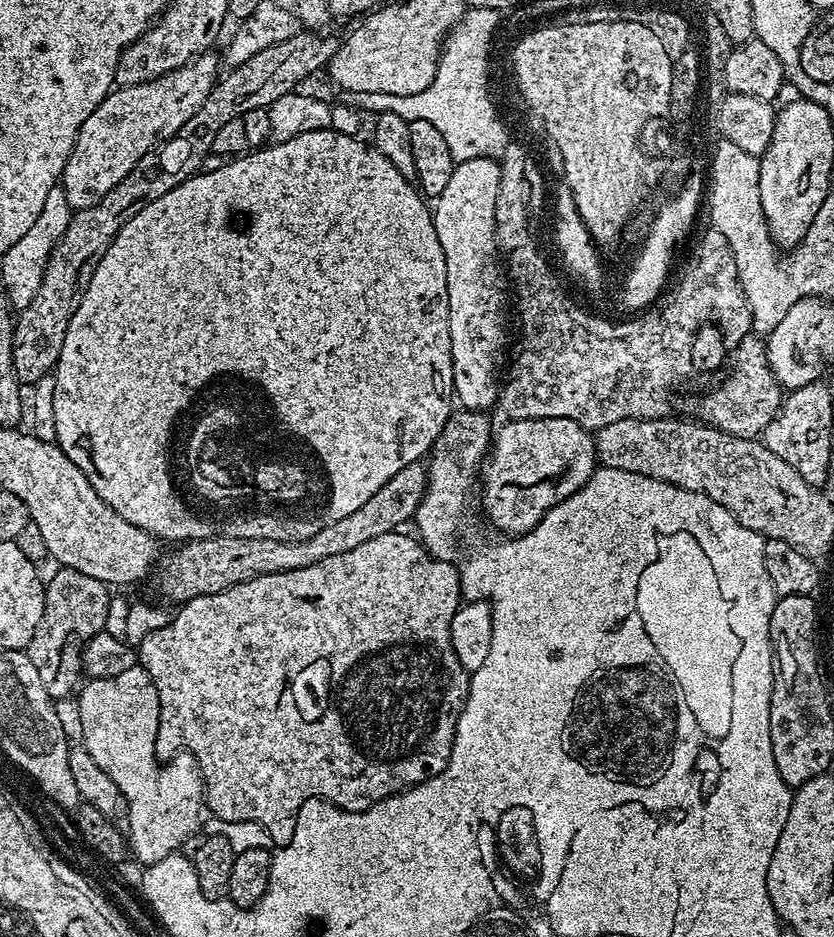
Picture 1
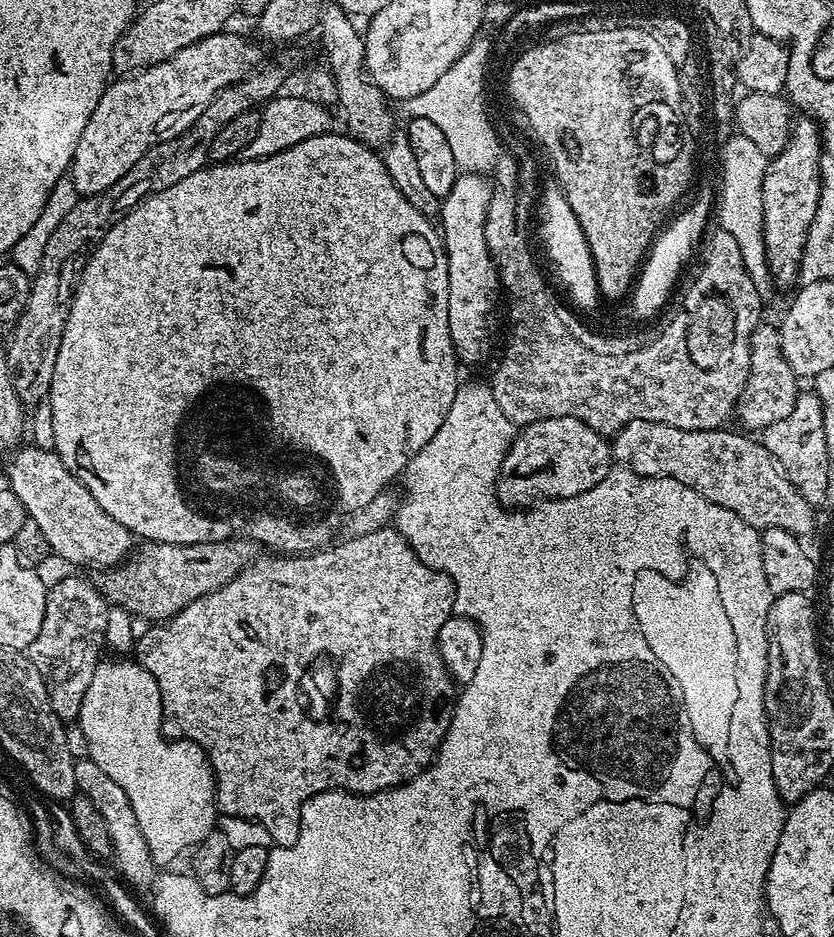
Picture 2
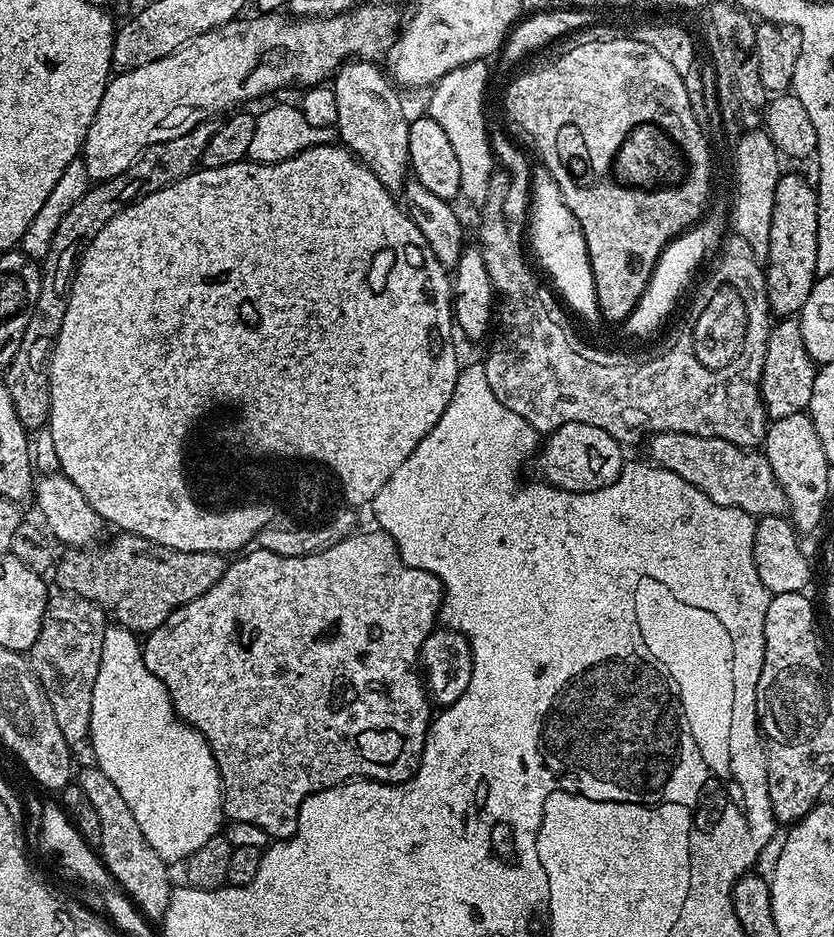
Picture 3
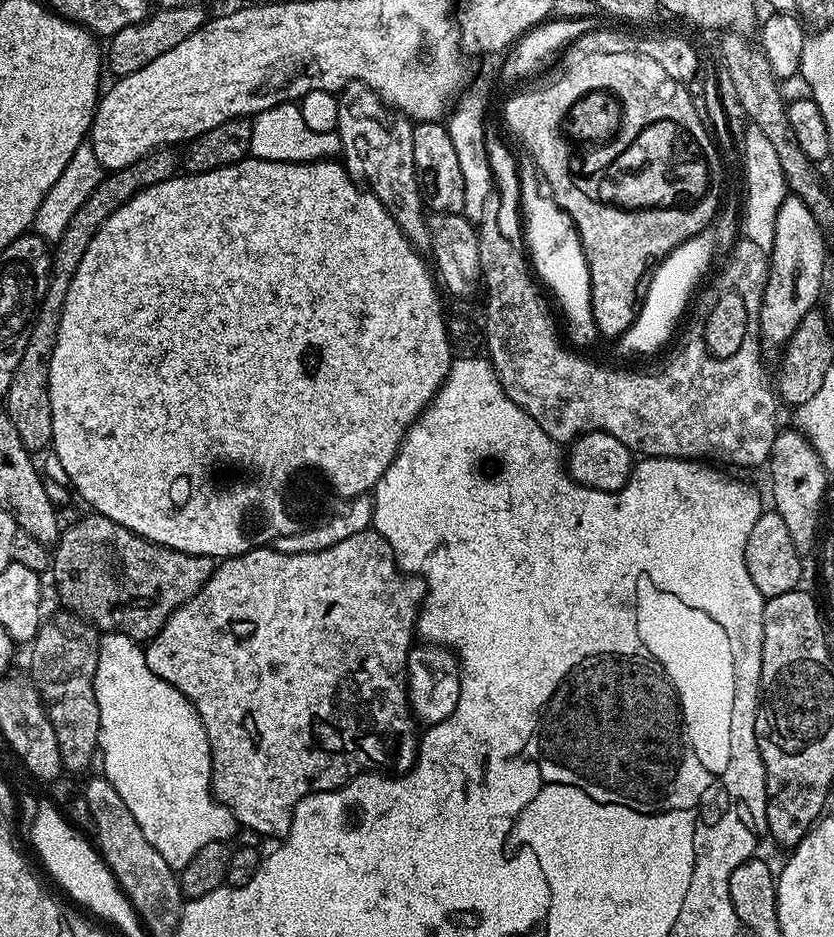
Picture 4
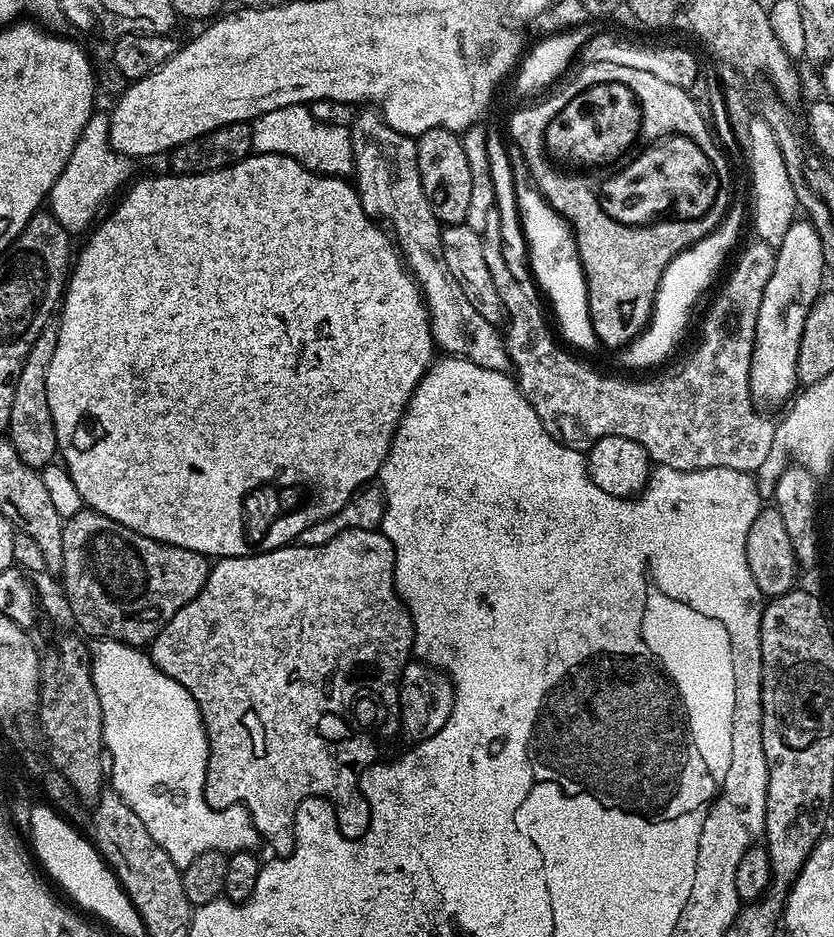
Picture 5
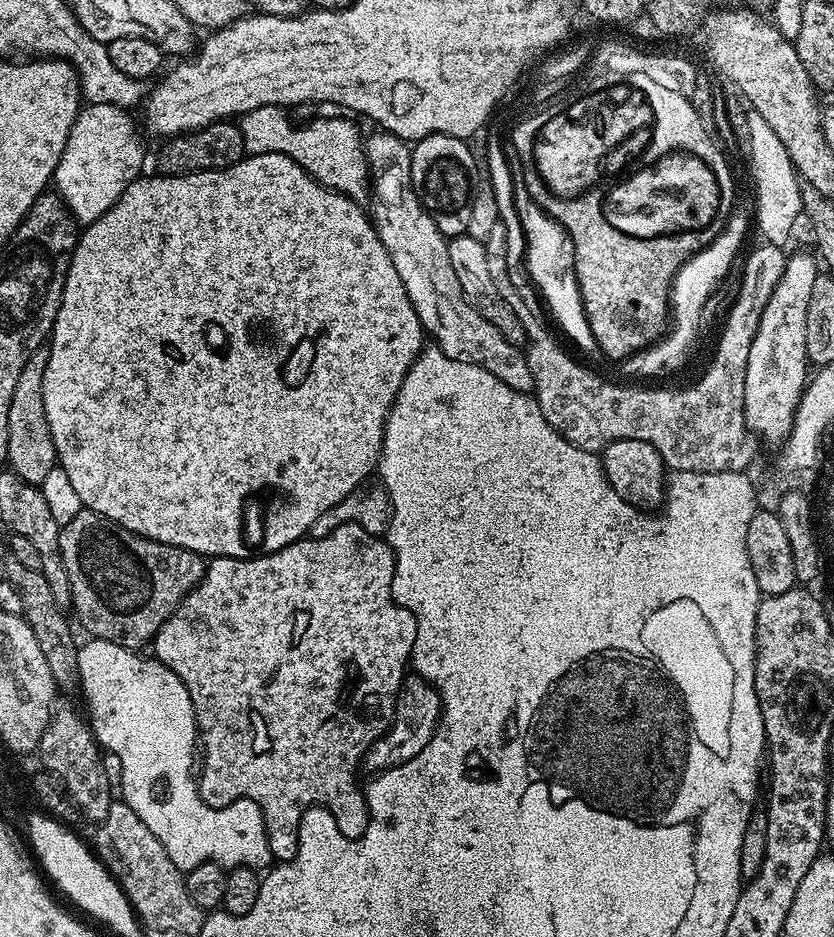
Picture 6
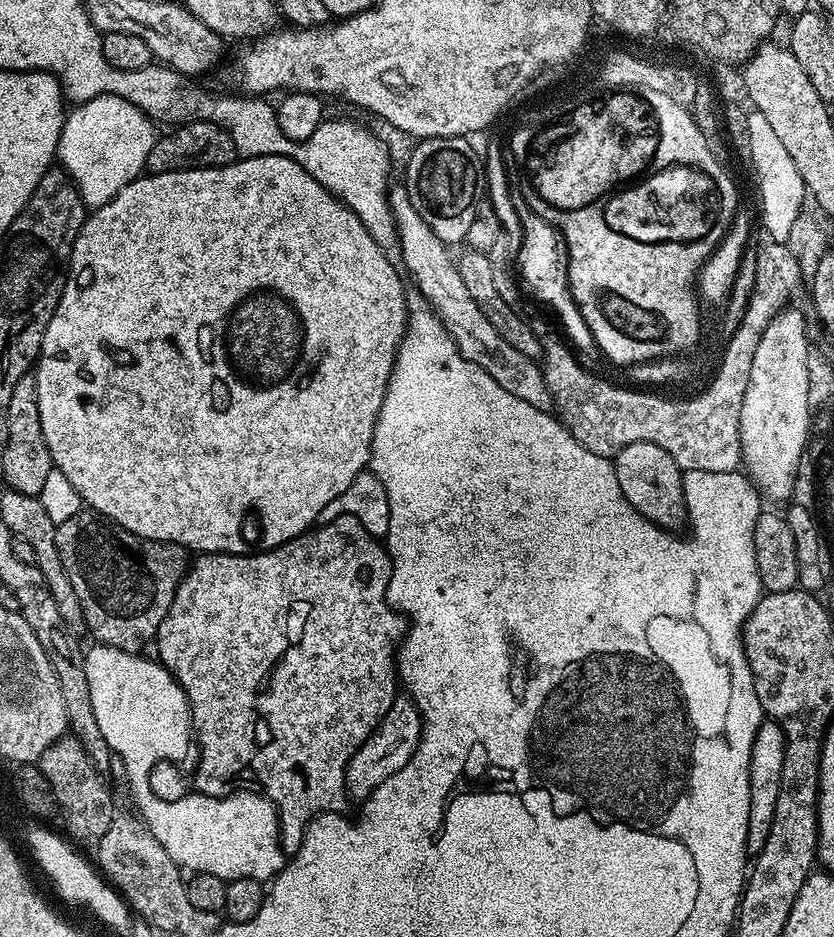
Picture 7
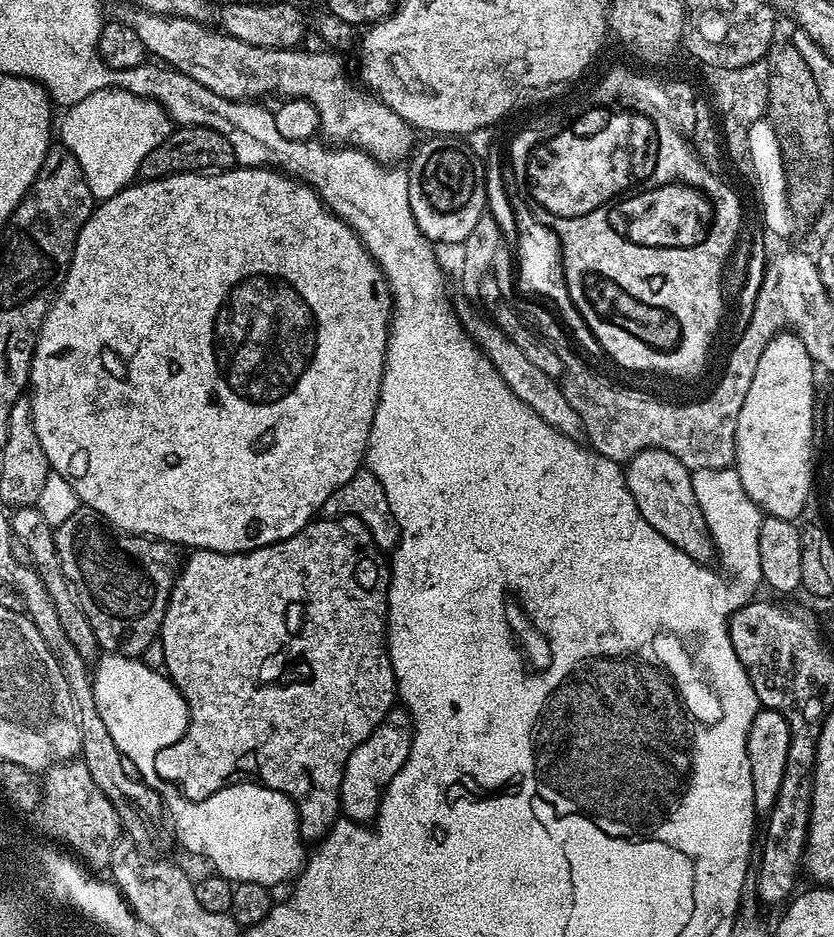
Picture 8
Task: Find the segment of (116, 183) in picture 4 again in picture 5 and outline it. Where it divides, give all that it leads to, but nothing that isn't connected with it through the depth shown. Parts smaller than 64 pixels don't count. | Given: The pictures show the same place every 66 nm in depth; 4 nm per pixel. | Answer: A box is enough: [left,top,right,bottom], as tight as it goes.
[6,326,58,470]

